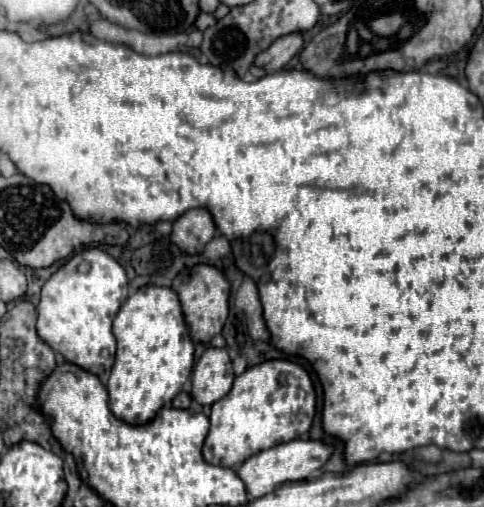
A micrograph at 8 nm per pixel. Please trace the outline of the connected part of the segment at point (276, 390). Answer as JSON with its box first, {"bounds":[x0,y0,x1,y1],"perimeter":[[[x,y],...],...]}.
{"bounds":[204,359,316,467],"perimeter":[[[276,359],[254,365],[234,379],[228,395],[212,405],[210,431],[204,441],[204,459],[218,467],[238,467],[250,455],[308,433],[316,409],[310,375],[292,361]]]}

